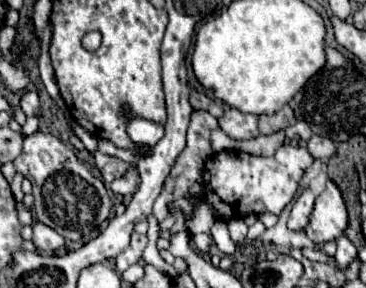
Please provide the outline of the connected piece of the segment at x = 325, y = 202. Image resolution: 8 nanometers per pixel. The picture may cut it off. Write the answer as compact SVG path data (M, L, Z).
M328 181L326 189L316 197L316 205L310 215L306 235L316 245L324 245L328 241L342 237L346 227L348 227L348 211L342 193L334 181Z

